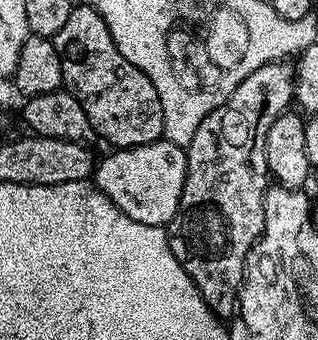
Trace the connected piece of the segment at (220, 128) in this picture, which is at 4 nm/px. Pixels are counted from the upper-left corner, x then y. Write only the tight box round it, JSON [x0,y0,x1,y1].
[165,61,296,321]

